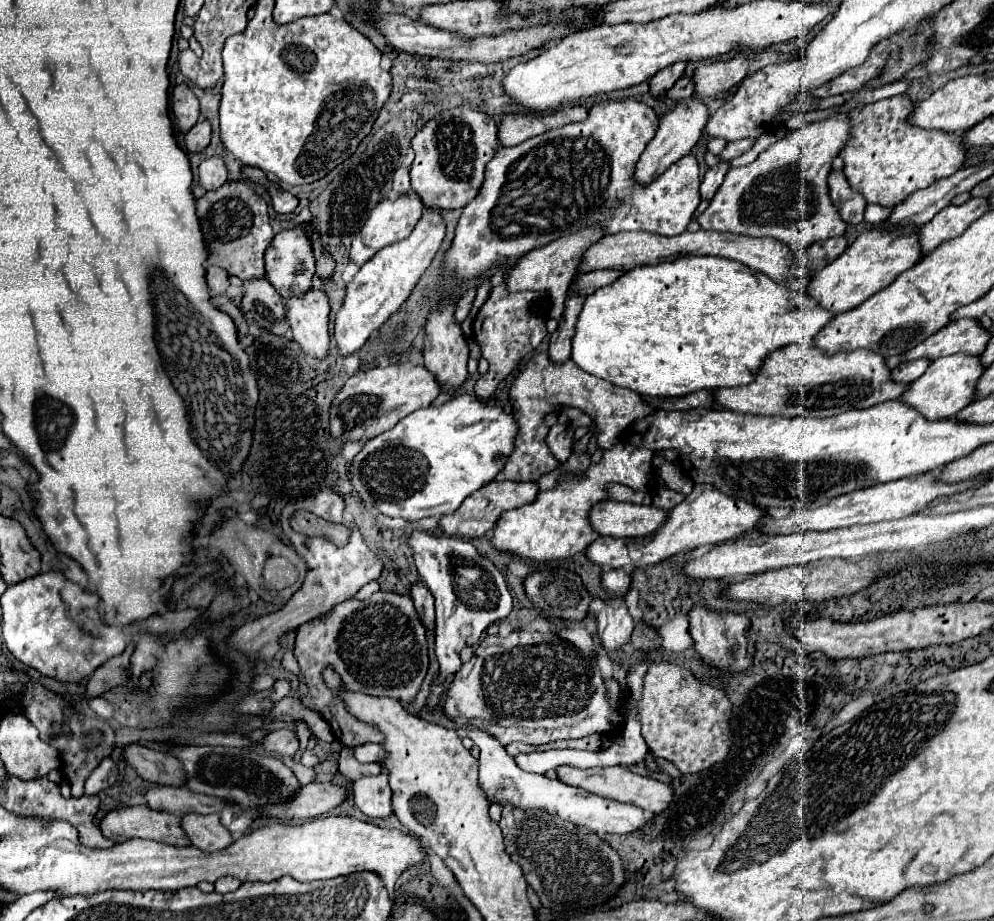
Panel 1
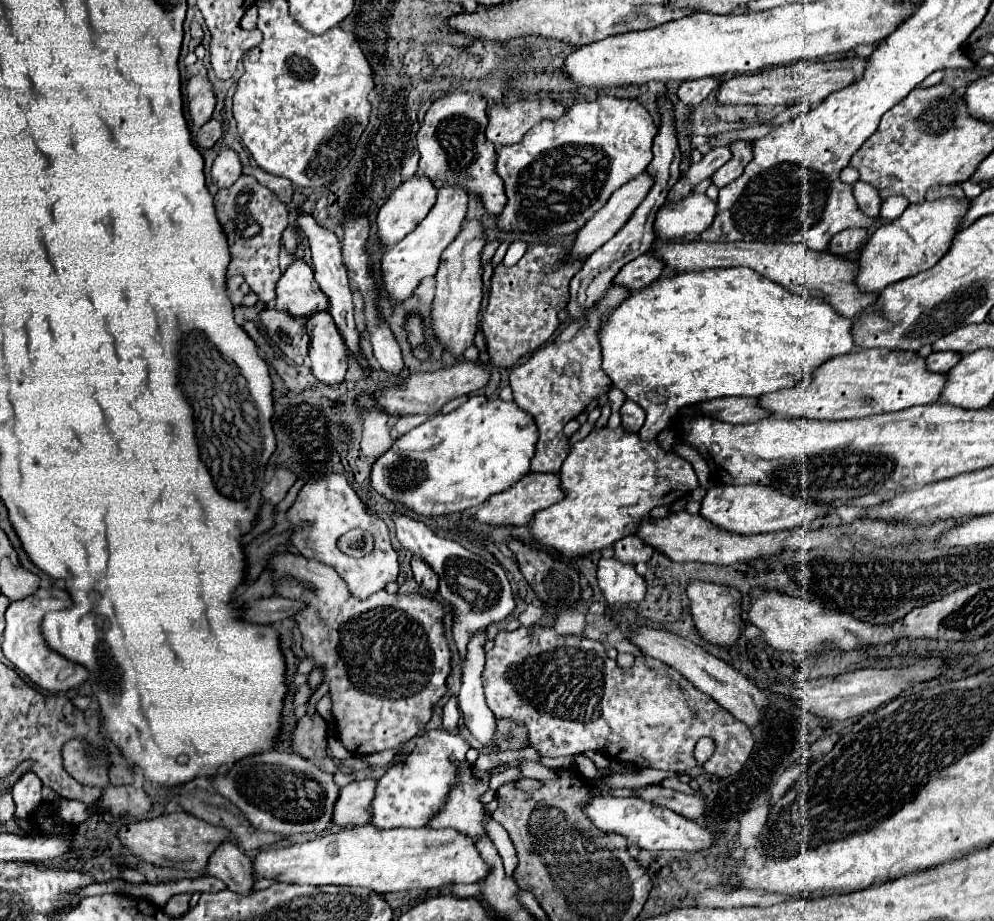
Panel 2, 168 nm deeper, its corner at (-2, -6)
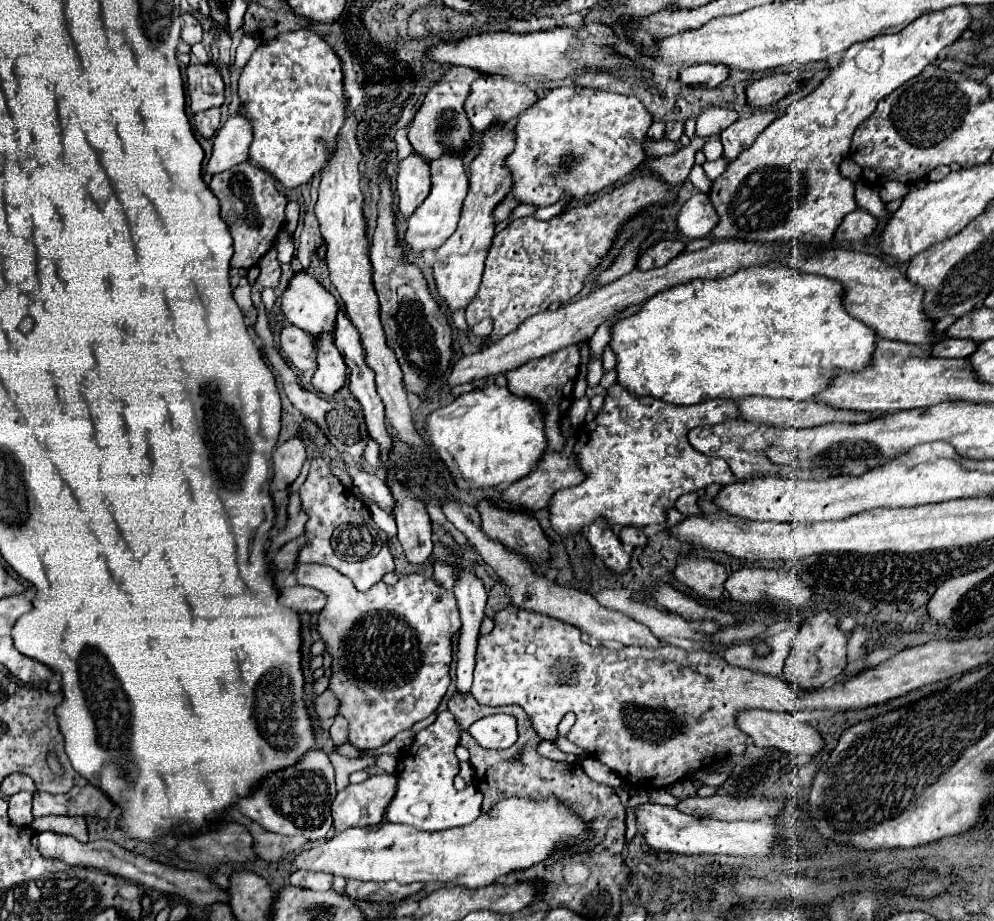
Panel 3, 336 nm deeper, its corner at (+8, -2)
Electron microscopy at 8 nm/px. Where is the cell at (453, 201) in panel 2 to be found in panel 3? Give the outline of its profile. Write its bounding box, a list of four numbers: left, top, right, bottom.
[404,155,468,253]

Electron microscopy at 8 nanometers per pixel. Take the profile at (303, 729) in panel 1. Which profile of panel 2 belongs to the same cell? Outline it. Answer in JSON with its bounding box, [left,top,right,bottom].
[307,683,329,715]

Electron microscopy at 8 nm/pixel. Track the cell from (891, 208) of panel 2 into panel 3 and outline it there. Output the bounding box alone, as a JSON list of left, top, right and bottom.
[880,181,908,203]

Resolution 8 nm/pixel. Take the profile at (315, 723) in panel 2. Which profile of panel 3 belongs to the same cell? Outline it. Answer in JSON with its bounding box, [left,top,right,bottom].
[314,691,338,729]

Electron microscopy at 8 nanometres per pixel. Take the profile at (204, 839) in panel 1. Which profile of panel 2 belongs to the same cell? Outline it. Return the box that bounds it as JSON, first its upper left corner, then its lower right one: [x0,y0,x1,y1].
[208,843,254,895]

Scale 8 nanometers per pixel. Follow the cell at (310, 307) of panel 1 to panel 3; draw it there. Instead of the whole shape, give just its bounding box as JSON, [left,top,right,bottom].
[312,333,346,395]

